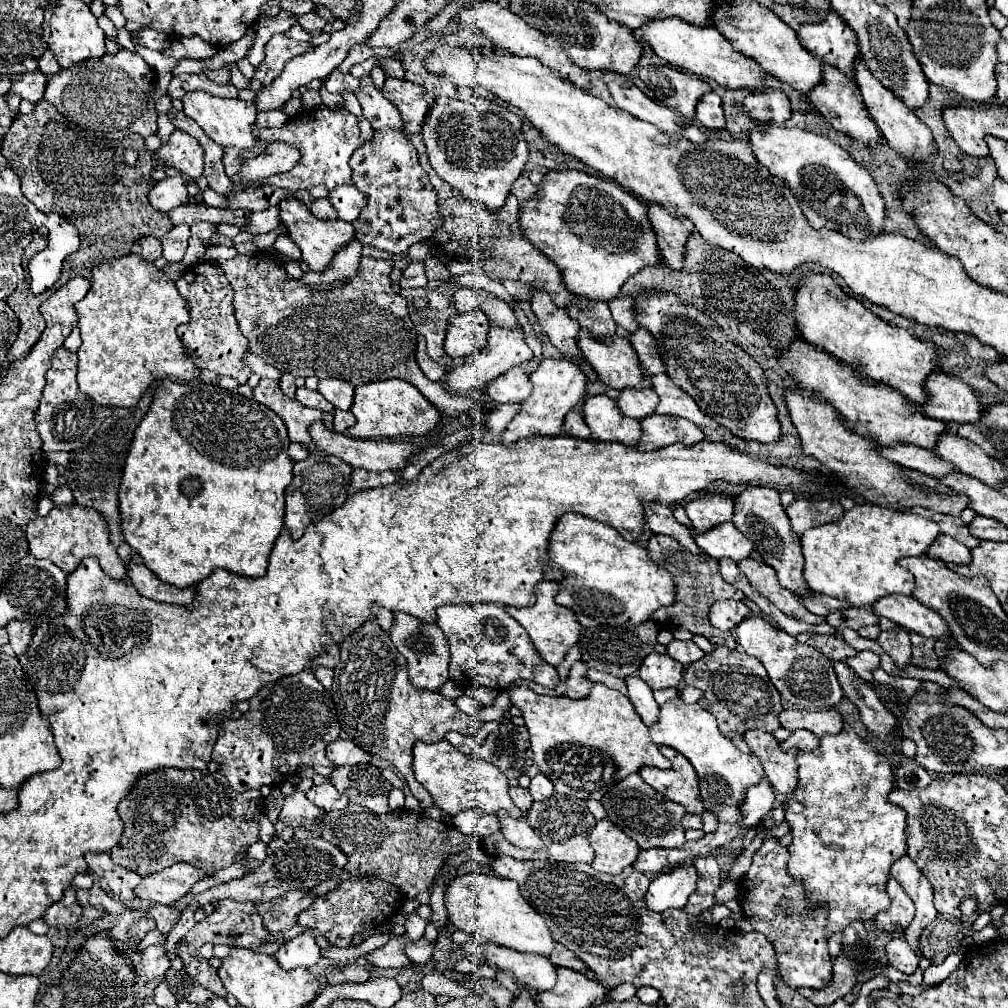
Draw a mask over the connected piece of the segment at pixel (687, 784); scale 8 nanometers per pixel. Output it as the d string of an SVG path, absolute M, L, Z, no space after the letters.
M661 746L659 750L665 758L671 760L673 766L669 770L643 766L639 770L641 778L651 788L655 788L659 794L663 794L663 796L671 798L673 802L679 802L681 806L685 806L685 810L689 814L703 814L703 802L699 798L699 790L697 790L699 780L697 780L697 774L695 774L691 762L673 748Z

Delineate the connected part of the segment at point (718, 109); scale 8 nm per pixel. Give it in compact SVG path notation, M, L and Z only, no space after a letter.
M707 92L699 98L699 104L695 108L695 118L701 126L709 130L723 130L725 128L725 116L721 98L715 92Z

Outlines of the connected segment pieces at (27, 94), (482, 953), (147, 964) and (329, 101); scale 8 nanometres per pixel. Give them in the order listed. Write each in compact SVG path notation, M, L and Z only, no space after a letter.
M39 70L29 72L29 74L21 74L19 78L13 80L13 92L21 94L23 100L31 100L31 102L39 102L43 98L47 86L47 78L43 78L43 74Z
M479 940L463 942L461 948L474 962L483 959L503 972L511 972L521 986L529 986L533 990L551 990L551 986L555 986L555 966L545 956L517 952L513 948Z
M149 946L141 954L141 972L135 972L135 982L161 978L169 970L169 960L163 954L163 946Z
M321 88L321 90L319 90L319 96L321 96L321 100L323 100L323 104L325 104L327 108L331 108L331 110L343 108L343 100L341 100L339 94L331 94L331 92L327 92L325 88Z

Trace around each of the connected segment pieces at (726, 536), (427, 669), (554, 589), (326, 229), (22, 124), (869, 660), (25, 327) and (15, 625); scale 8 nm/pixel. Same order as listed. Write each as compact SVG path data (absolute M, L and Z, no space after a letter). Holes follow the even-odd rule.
M723 522L713 530L707 530L707 534L695 534L695 530L691 530L691 534L697 546L717 560L733 558L739 562L749 558L753 552L753 544L733 526L733 522Z
M399 612L393 614L393 626L389 630L389 636L395 644L395 648L407 658L409 668L409 680L419 690L439 690L447 678L447 662L449 662L449 644L443 634L443 630L435 622L423 622L411 614Z
M541 580L537 584L537 602L533 606L529 606L529 608L505 606L505 612L509 612L509 616L515 618L527 630L527 634L531 636L537 652L551 666L559 666L563 662L567 650L579 640L579 634L581 634L581 624L577 622L575 614L569 608L559 606L555 602L557 592L559 592L559 584L557 582L553 582L553 580Z
M287 198L279 204L279 208L281 208L281 222L287 228L289 238L301 248L301 252L303 252L301 260L307 262L309 270L313 270L313 272L325 272L327 266L333 262L333 256L355 238L355 228L353 228L351 222L319 220L299 200Z
M41 100L31 114L19 114L15 118L7 136L3 138L1 152L11 162L13 172L19 176L21 192L25 194L25 198L31 200L37 206L37 210L41 210L45 214L57 212L57 214L65 216L79 230L81 248L75 254L69 254L67 260L63 260L63 270L61 270L61 278L59 278L57 286L61 286L63 282L67 282L67 278L73 278L75 274L79 274L83 278L91 278L91 270L95 266L99 266L99 262L109 260L111 256L121 258L125 254L129 254L133 242L141 236L153 234L153 236L161 238L171 230L171 222L167 222L167 214L155 210L147 202L147 190L151 186L151 180L147 180L147 176L153 170L153 162L151 162L153 154L145 148L143 136L139 136L139 134L125 136L123 140L95 138L91 134L85 134L77 126L71 126L55 110L55 106ZM127 148L135 148L139 152L139 162L131 168L123 166L123 160L121 160L121 156L123 156L121 152Z
M863 650L859 652L855 658L847 658L845 660L847 666L851 666L851 670L855 670L855 674L859 678L863 678L865 682L873 682L873 674L871 674L871 668L877 670L881 666L881 658L875 654L875 652L869 652L869 650Z
M23 280L23 282L17 284L15 292L5 300L21 322L19 336L13 342L13 346L9 348L9 354L7 354L9 362L25 358L31 352L31 348L37 344L37 340L41 338L45 322L43 322L43 316L39 312L39 306L41 306L41 302L47 300L49 294L51 292L43 292L39 296L31 294L29 292L29 282Z
M11 622L11 626L7 626L7 632L9 632L9 644L15 650L15 656L25 654L29 650L33 630L27 630L23 622Z

